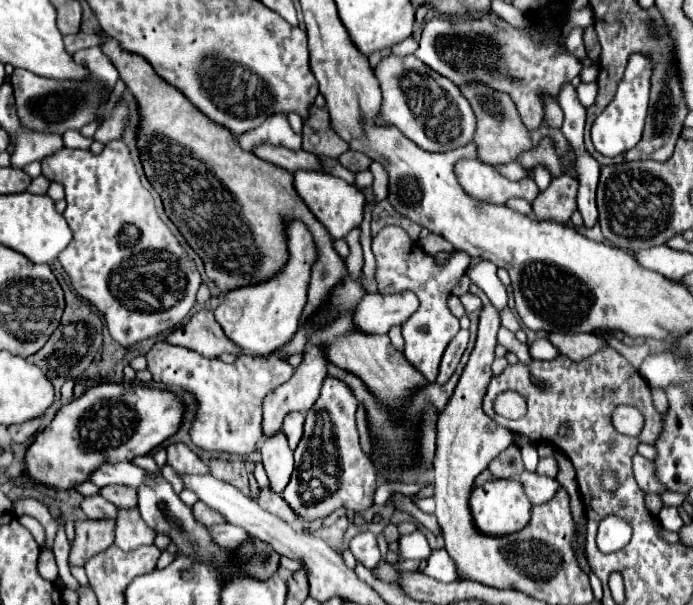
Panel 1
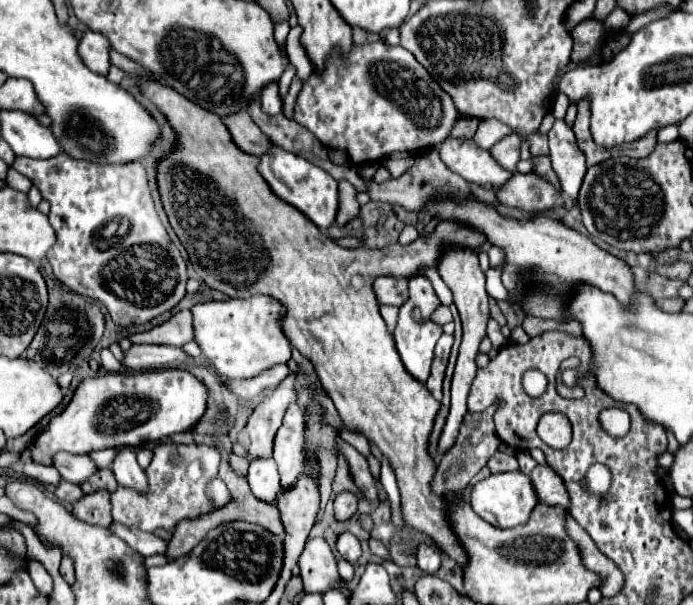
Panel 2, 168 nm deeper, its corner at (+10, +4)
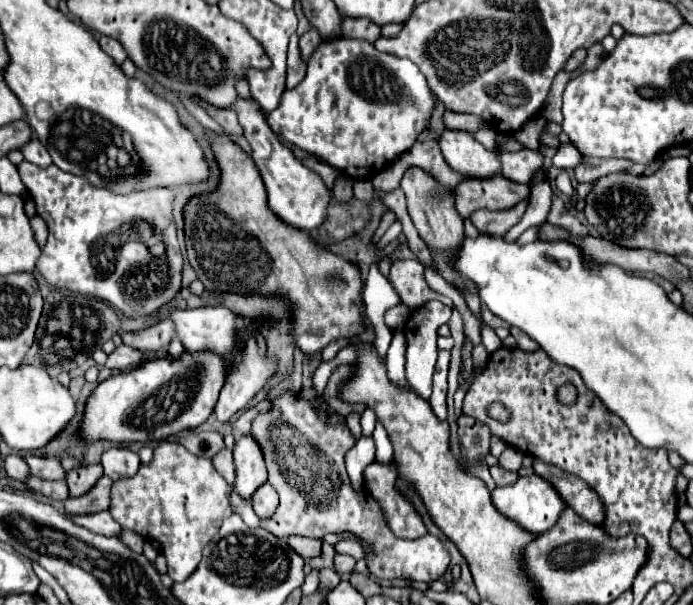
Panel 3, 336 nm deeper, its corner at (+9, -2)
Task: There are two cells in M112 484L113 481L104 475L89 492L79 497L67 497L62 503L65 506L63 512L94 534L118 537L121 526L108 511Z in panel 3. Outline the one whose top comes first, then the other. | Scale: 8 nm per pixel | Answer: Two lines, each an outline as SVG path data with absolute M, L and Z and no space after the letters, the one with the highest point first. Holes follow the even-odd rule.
M104 475L89 492L79 497L67 497L62 503L63 512L68 517L78 517L108 511L112 484L113 481Z
M109 511L98 512L98 514L72 517L73 522L88 528L94 534L107 537L118 537L121 531L120 524L113 519Z

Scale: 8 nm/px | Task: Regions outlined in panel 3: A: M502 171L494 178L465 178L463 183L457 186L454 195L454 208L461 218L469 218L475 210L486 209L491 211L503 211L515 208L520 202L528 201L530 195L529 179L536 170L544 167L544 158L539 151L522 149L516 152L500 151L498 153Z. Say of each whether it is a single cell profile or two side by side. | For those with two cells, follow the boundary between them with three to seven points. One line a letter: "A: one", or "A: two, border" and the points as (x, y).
A: two, border (500, 175), (502, 174), (512, 181), (522, 180), (527, 183)

